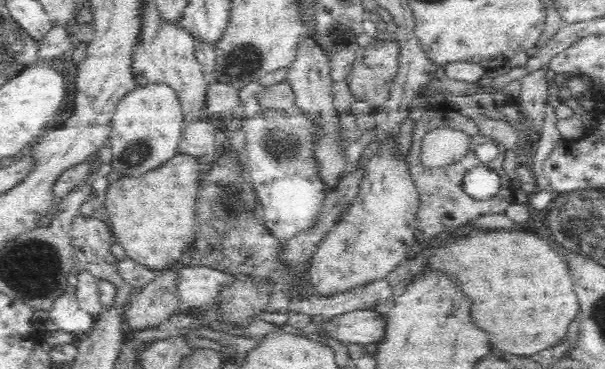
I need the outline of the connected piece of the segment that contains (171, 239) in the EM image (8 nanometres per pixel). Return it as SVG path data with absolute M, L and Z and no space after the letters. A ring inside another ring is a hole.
M177 153L160 166L136 176L122 176L110 183L105 192L104 206L107 210L110 232L128 257L153 271L167 270L176 261L183 261L185 250L192 243L195 228L195 202L200 188L199 163L193 156Z

